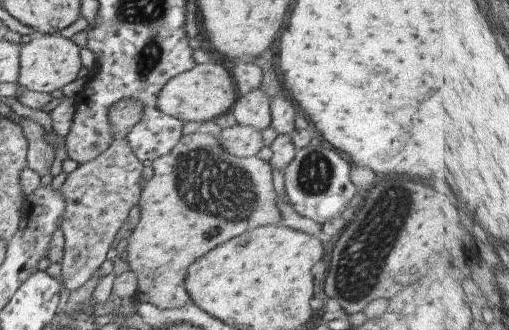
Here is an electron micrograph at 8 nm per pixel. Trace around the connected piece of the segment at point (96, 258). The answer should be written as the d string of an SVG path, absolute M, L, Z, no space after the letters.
M121 99L111 107L109 119L115 131L115 139L97 159L80 165L72 173L67 174L61 185L65 213L61 219L60 229L63 231L65 245L61 262L61 281L71 291L84 285L108 259L107 253L119 229L127 220L131 209L139 202L139 182L143 179L143 162L133 153L127 143L127 131L135 127L143 115L143 103L135 99Z

